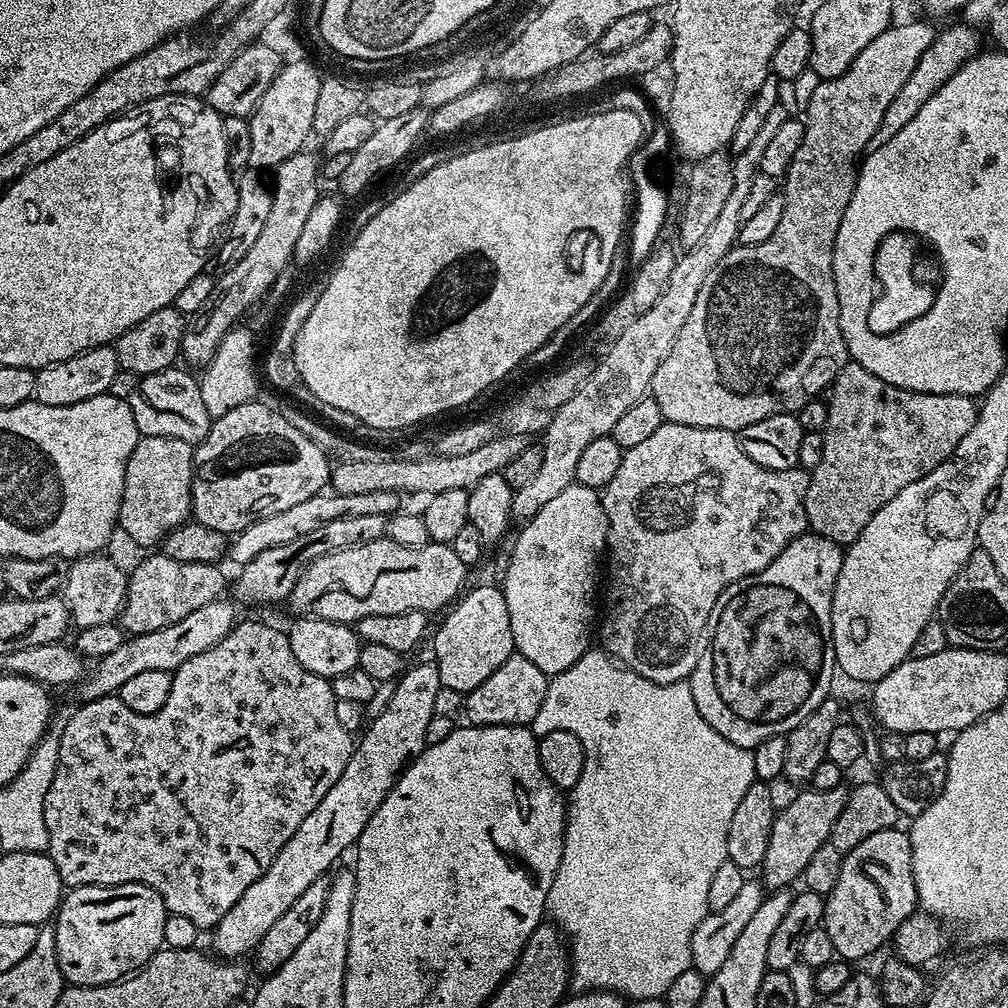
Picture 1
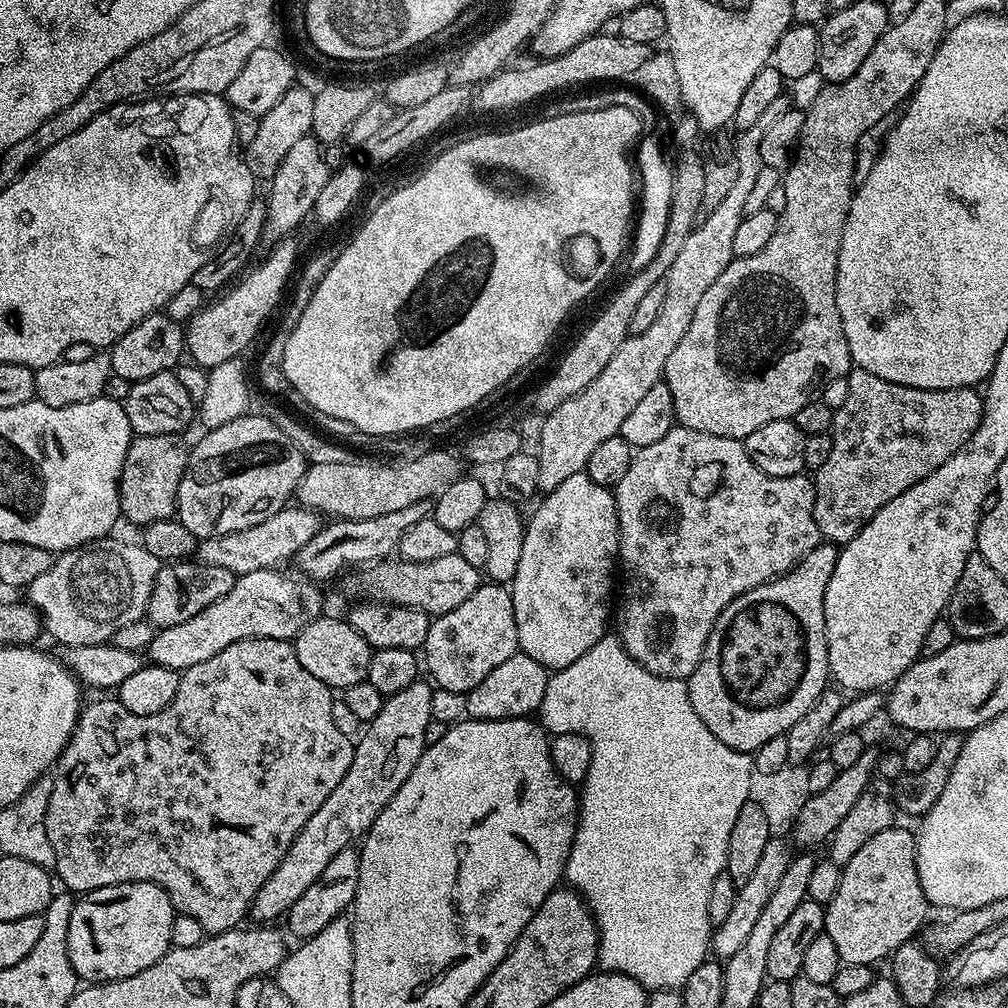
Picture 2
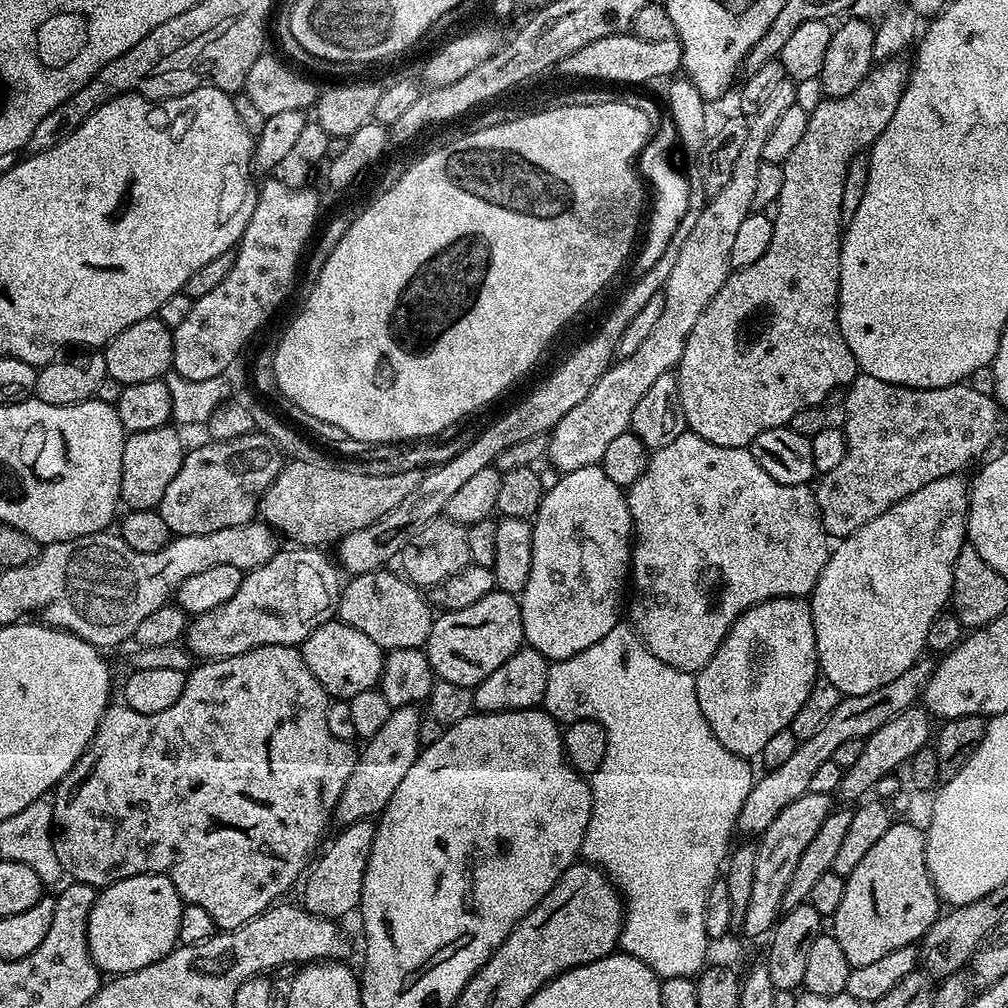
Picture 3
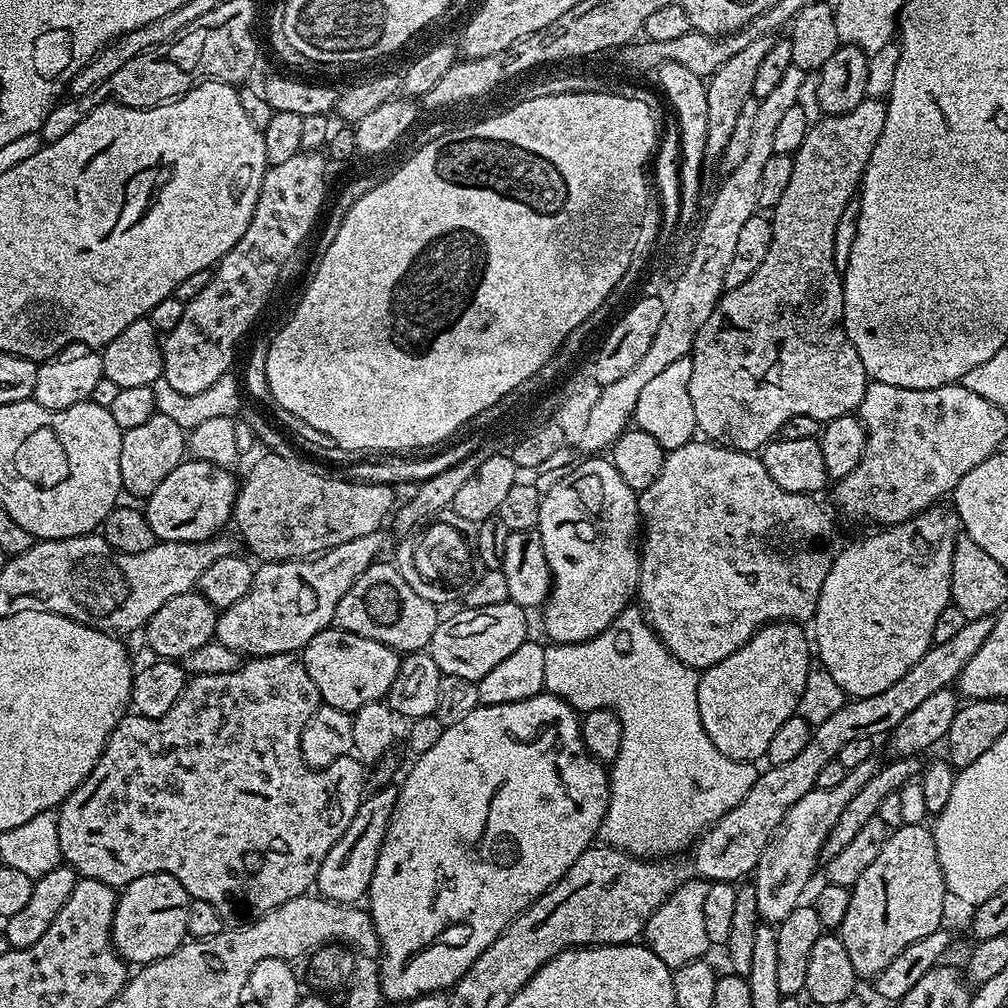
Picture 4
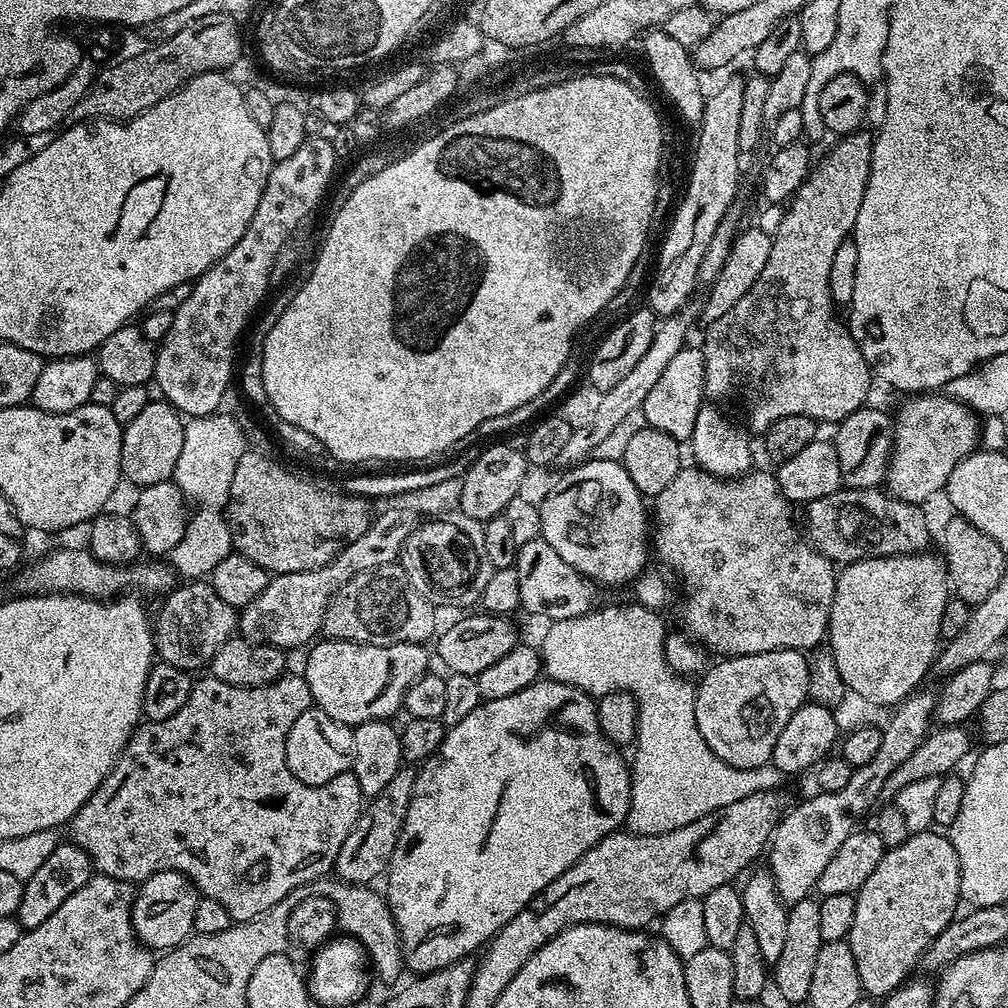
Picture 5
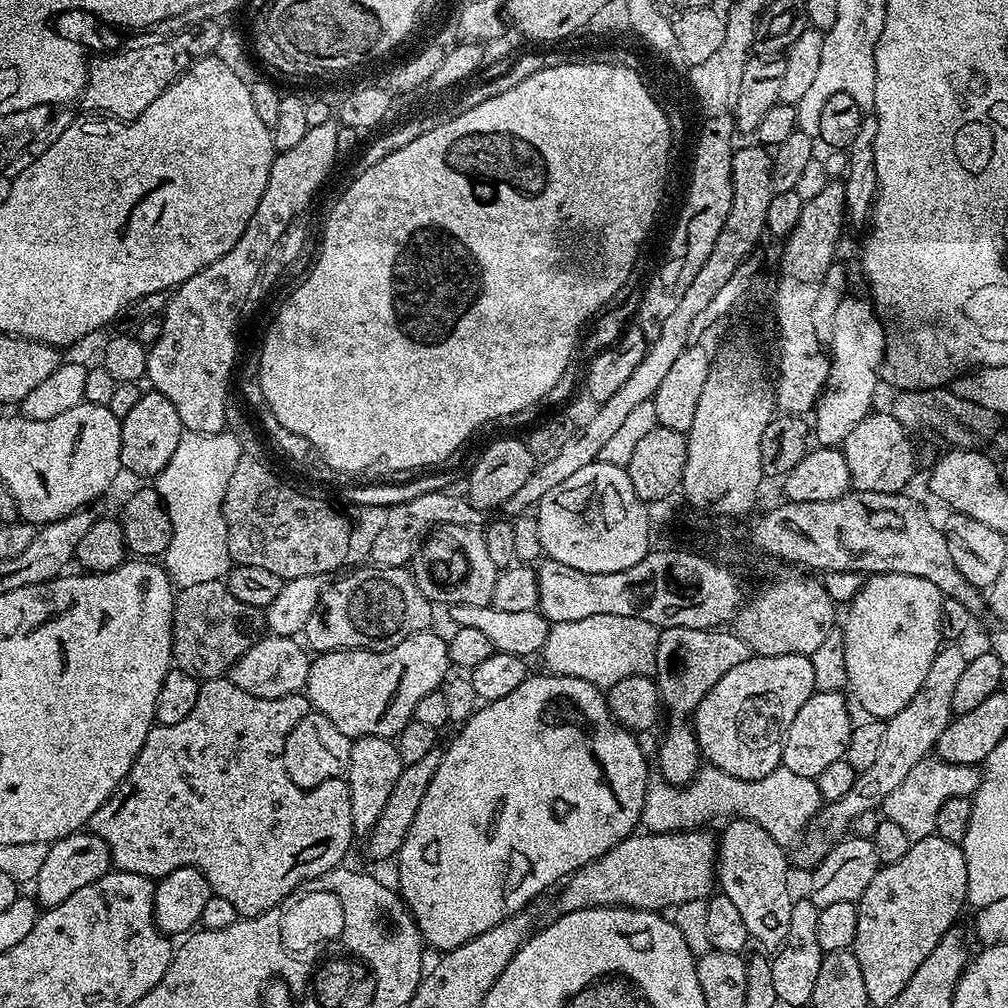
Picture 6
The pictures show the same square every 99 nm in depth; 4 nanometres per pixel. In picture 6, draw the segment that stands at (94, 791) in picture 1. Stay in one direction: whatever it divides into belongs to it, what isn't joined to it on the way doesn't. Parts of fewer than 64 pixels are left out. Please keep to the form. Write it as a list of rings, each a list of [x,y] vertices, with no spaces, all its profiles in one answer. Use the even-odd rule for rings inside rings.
[[[228,679],[206,680],[198,690],[198,702],[194,702],[194,710],[182,718],[182,722],[174,722],[174,726],[156,724],[150,734],[146,734],[146,742],[142,742],[142,750],[138,758],[130,766],[126,778],[108,795],[108,801],[93,814],[90,830],[112,852],[112,864],[119,871],[133,872],[143,876],[159,878],[170,874],[179,868],[197,868],[210,882],[213,893],[227,898],[234,905],[234,910],[240,912],[241,917],[261,916],[263,912],[283,905],[285,900],[301,886],[307,885],[307,880],[319,881],[322,874],[331,868],[339,868],[345,863],[344,855],[352,844],[354,833],[350,818],[350,786],[347,779],[327,780],[313,788],[302,789],[286,774],[284,765],[284,747],[286,738],[298,722],[310,710],[307,695],[297,694],[286,698],[254,698],[254,694],[246,694],[246,690],[238,690]]]

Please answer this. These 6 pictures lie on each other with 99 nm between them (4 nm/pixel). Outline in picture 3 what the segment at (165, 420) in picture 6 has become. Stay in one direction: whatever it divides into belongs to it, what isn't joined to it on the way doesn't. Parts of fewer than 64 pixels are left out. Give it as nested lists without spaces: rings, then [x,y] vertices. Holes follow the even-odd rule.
[[[165,426],[154,430],[133,432],[125,439],[122,450],[122,482],[120,483],[120,499],[129,509],[159,509],[162,494],[166,494],[166,486],[174,479],[174,474],[182,466],[186,455],[184,440],[175,432],[175,427]]]

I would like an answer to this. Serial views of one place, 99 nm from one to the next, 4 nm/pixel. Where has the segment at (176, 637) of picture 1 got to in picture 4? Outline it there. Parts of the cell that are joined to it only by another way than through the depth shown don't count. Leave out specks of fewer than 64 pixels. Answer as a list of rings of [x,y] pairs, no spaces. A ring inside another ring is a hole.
[[[371,532],[362,538],[354,538],[354,542],[342,542],[342,546],[334,546],[321,552],[319,556],[301,558],[299,560],[269,560],[261,563],[253,571],[252,585],[234,606],[223,609],[216,618],[216,634],[214,639],[222,646],[230,646],[230,650],[239,652],[241,657],[255,658],[273,656],[274,654],[299,653],[323,628],[334,621],[334,610],[338,610],[338,602],[342,602],[342,594],[350,590],[356,577],[360,576],[371,564],[377,563],[380,547],[383,546],[383,535]]]

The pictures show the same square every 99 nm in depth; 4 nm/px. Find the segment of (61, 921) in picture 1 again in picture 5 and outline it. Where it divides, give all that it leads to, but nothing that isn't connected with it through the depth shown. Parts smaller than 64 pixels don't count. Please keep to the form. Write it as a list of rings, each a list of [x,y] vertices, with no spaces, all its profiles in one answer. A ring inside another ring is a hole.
[[[181,872],[154,874],[135,889],[135,894],[132,925],[145,946],[153,950],[171,950],[193,935],[194,906],[198,906],[201,895]]]

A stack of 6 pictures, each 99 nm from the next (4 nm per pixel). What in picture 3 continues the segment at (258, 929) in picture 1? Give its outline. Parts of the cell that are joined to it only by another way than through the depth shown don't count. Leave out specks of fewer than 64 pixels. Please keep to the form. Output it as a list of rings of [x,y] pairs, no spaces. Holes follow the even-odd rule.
[[[415,707],[394,708],[390,718],[382,725],[382,730],[374,734],[359,749],[354,774],[346,781],[346,790],[338,800],[334,816],[341,825],[352,824],[356,820],[372,820],[384,811],[386,802],[390,802],[394,790],[398,790],[406,770],[414,766],[422,747],[418,738],[418,726],[422,716]]]

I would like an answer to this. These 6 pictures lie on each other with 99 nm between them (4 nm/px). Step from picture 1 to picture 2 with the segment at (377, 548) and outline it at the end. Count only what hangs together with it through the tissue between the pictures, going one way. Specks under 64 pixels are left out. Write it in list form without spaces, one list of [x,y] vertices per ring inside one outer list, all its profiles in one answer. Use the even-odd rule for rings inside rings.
[[[460,555],[434,558],[434,562],[410,562],[400,560],[393,562],[377,562],[371,566],[361,567],[351,574],[345,575],[344,588],[352,598],[371,598],[384,600],[387,604],[401,604],[407,608],[416,608],[419,612],[427,612],[435,618],[454,610],[454,606],[462,606],[474,590],[482,583],[481,569],[470,566],[466,558]]]

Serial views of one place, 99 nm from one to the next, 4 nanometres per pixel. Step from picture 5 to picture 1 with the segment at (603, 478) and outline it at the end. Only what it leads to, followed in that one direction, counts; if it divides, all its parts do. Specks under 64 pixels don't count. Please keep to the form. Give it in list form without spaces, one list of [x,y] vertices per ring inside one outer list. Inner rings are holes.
[[[573,482],[570,486],[566,486],[566,490],[562,490],[562,494],[557,494],[551,502],[546,502],[546,506],[542,506],[542,510],[538,510],[538,514],[534,514],[534,518],[527,521],[521,528],[524,529],[516,536],[516,545],[512,548],[512,557],[508,560],[508,569],[505,570],[504,581],[502,581],[504,597],[506,598],[506,610],[510,610],[512,643],[519,655],[530,658],[530,662],[534,662],[534,666],[538,666],[538,670],[542,670],[551,678],[557,676],[562,670],[574,666],[574,662],[578,662],[578,658],[582,658],[582,654],[588,651],[590,647],[588,639],[591,636],[593,639],[594,636],[594,625],[598,620],[598,588],[596,592],[596,583],[599,580],[601,583],[602,561],[605,559],[608,547],[608,523],[606,522],[604,501],[601,493],[590,486],[582,486]]]

